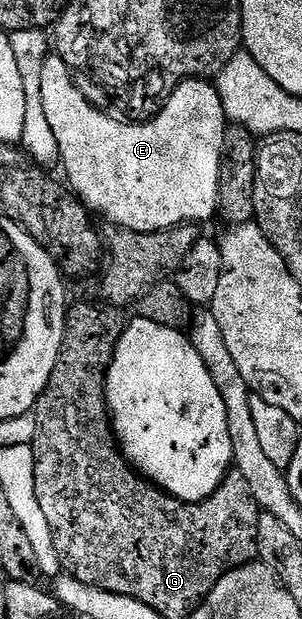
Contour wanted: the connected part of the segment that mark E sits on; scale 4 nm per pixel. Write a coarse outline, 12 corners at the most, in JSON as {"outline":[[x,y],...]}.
{"outline":[[57,56],[40,100],[69,189],[154,234],[218,213],[228,119],[187,78],[143,126]]}

